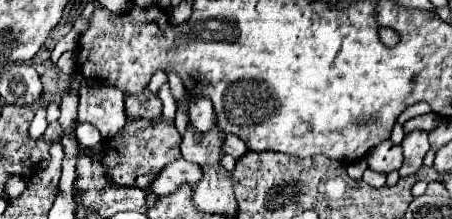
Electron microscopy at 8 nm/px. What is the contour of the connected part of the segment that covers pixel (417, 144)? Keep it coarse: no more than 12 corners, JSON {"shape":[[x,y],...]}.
{"shape":[[410,132],[404,142],[400,178],[414,174],[428,152],[428,134]]}

